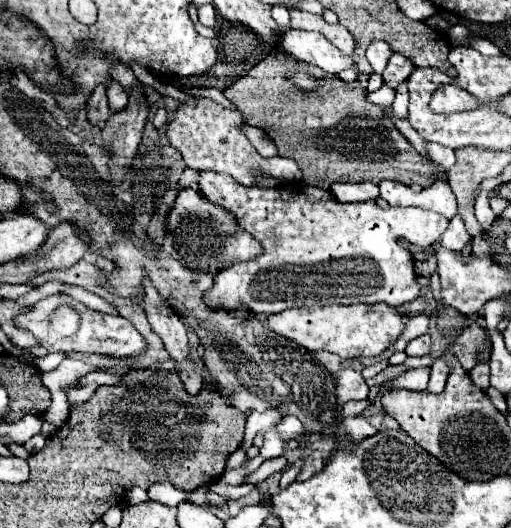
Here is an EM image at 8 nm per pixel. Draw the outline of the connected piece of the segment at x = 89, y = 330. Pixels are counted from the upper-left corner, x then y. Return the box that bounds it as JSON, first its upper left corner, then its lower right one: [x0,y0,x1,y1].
[18,296,144,358]

